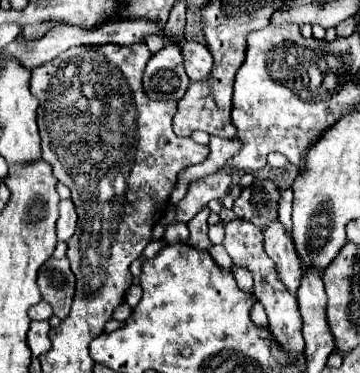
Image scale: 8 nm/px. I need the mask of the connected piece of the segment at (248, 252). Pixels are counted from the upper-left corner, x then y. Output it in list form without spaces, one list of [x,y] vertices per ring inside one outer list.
[[[234,219],[234,221],[226,223],[224,229],[226,229],[226,237],[224,237],[222,245],[234,265],[242,265],[252,273],[254,295],[264,305],[264,309],[268,313],[272,335],[286,351],[300,353],[304,349],[304,337],[302,337],[302,317],[298,313],[298,303],[296,303],[296,297],[290,295],[286,285],[282,285],[282,281],[278,279],[278,273],[274,269],[274,261],[270,261],[270,257],[264,251],[262,229],[258,229],[256,225],[250,225],[250,221],[244,221],[244,219]]]

